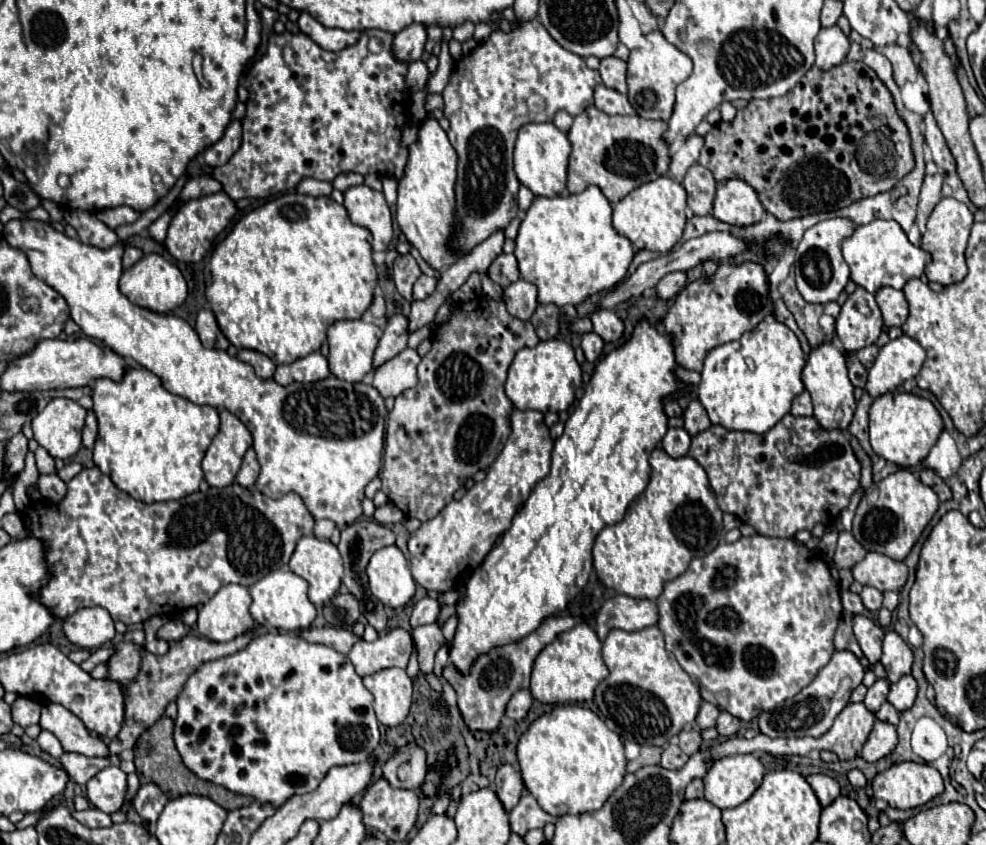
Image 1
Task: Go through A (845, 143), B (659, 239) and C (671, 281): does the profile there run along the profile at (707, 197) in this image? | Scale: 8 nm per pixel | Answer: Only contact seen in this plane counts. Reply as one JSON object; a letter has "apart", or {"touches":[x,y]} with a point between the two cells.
{"A":{"touches":[709,170]},"B":{"touches":[686,195]},"C":"apart"}

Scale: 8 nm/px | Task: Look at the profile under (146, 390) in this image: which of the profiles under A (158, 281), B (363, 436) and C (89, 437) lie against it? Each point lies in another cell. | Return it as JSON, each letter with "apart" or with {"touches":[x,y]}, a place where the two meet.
{"A":"apart","B":{"touches":[171,391]},"C":{"touches":[97,427]}}

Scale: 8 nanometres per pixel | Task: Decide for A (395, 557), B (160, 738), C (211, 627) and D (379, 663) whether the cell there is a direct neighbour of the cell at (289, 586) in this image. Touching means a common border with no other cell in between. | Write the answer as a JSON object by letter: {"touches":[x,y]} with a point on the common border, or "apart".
{"A":"apart","B":"apart","C":{"touches":[250,606]},"D":"apart"}

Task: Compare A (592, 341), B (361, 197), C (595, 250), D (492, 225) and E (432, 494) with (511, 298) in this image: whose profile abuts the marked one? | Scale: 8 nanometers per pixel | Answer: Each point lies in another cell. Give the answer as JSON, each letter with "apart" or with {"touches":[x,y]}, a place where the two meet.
{"A":"apart","B":"apart","C":{"touches":[533,284]},"D":"apart","E":{"touches":[511,313]}}

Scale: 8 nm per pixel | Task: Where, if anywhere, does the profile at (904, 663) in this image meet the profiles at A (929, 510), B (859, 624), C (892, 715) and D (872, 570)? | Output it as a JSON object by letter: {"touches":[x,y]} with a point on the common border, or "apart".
{"A":"apart","B":{"touches":[881,645]},"C":"apart","D":"apart"}

